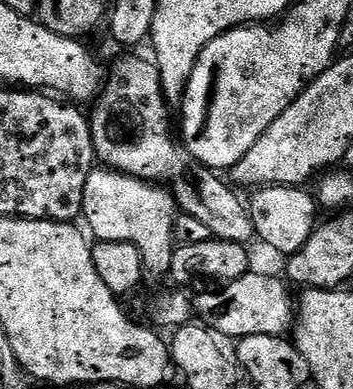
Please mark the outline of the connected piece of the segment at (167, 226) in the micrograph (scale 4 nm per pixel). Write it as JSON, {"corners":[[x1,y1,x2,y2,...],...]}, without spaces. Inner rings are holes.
{"corners":[[100,169,91,170,83,187,81,214,83,215,83,222,84,220,86,222,84,225,87,227,88,233,98,242,130,242,135,244,135,248,139,248,146,271,154,270,155,273,162,274,162,276,168,275,175,249,175,223,179,213,177,202,172,194,166,187,152,182,144,182,142,178,130,178,128,176,105,178,106,171]]}

